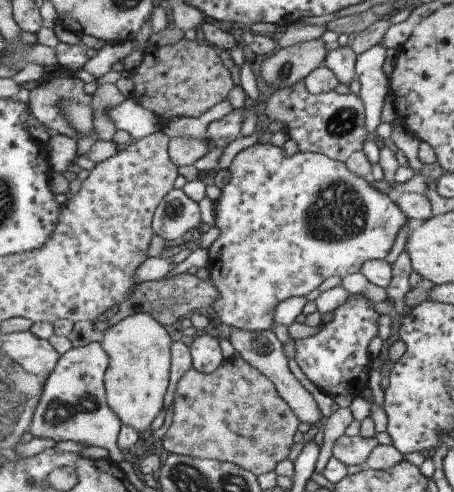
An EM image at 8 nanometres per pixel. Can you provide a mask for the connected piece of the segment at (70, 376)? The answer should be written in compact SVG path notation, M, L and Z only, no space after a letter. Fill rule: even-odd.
M98 338L88 346L73 348L63 355L58 367L51 372L43 390L43 399L35 410L35 419L31 424L32 437L100 447L109 451L110 459L120 461L122 456L118 450L118 440L123 422L108 404L106 374L110 366L110 353Z

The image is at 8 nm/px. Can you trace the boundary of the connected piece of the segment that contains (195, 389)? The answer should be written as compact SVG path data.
M241 356L226 359L222 367L211 374L201 373L191 368L179 382L177 394L174 394L173 408L172 424L162 438L165 450L170 454L239 464L257 476L273 472L277 464L289 456L295 444L297 430L306 429L303 422L299 420L298 414L278 392L275 382Z

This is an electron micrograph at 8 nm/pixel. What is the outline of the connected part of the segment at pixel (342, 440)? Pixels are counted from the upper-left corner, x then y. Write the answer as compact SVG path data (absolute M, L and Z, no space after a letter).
M375 433L368 438L358 435L353 437L342 435L333 442L331 455L346 466L360 465L366 462L367 456L373 452L373 448L377 445Z

